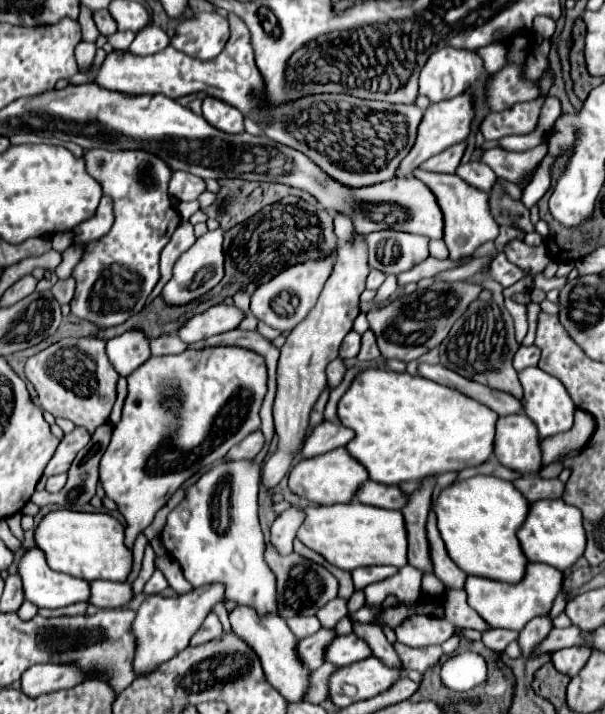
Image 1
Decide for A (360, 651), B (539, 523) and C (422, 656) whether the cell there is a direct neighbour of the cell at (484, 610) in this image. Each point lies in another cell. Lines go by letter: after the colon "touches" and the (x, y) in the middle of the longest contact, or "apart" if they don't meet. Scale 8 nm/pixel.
A: apart
B: touches (545, 563)
C: apart

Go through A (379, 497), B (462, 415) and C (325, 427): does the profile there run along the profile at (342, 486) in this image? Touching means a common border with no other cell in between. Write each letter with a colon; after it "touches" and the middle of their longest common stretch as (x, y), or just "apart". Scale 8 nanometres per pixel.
A: touches (358, 488)
B: touches (357, 460)
C: touches (323, 454)

